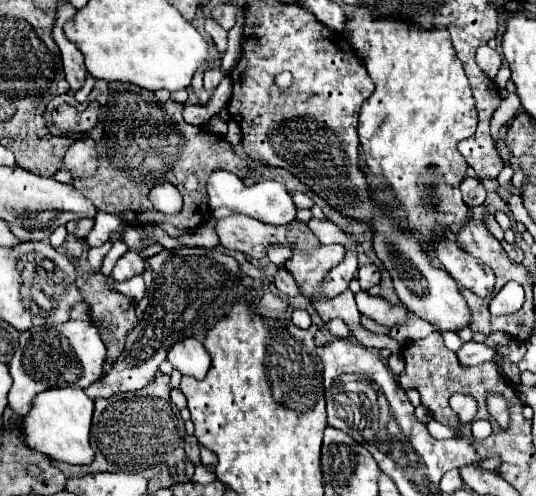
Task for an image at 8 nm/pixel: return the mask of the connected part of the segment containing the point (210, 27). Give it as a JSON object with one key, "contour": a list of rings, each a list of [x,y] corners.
{"contour":[[[206,17],[204,29],[206,29],[206,33],[214,39],[218,51],[224,53],[224,51],[226,51],[226,29],[222,29],[222,25],[218,25],[218,21],[212,19],[212,17]]]}

